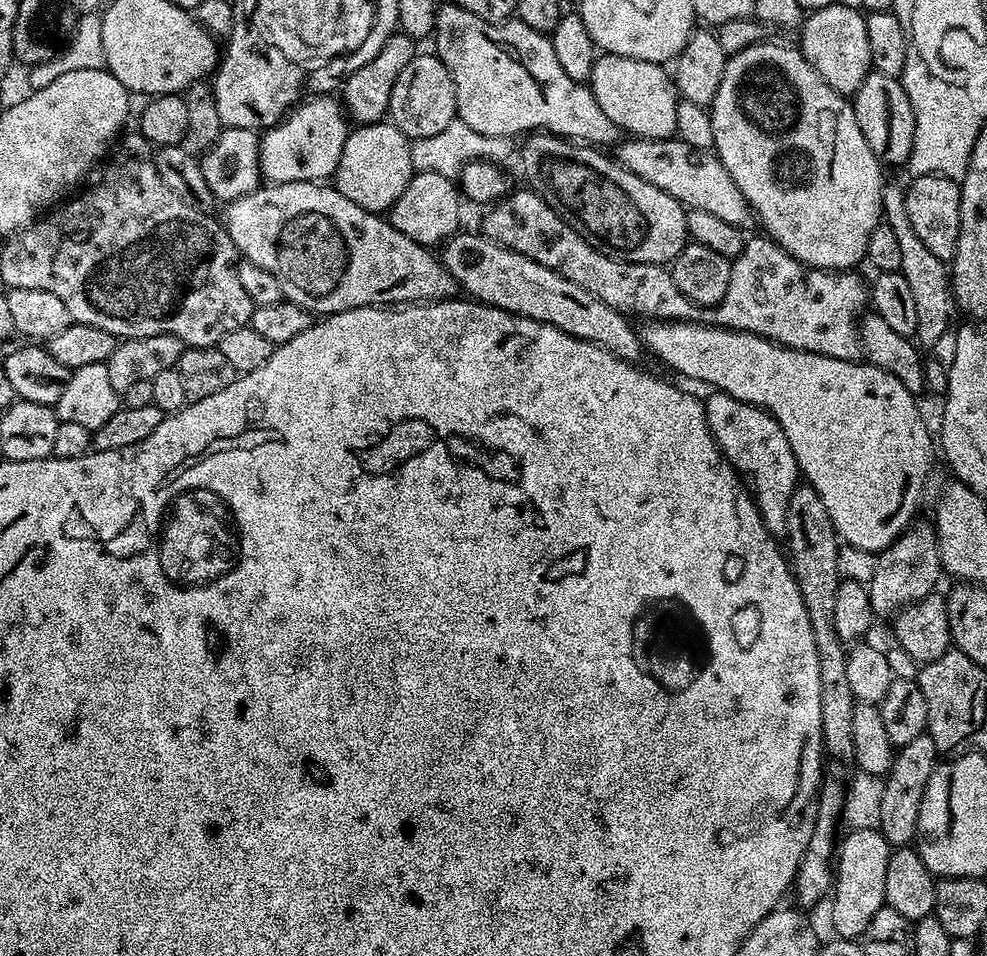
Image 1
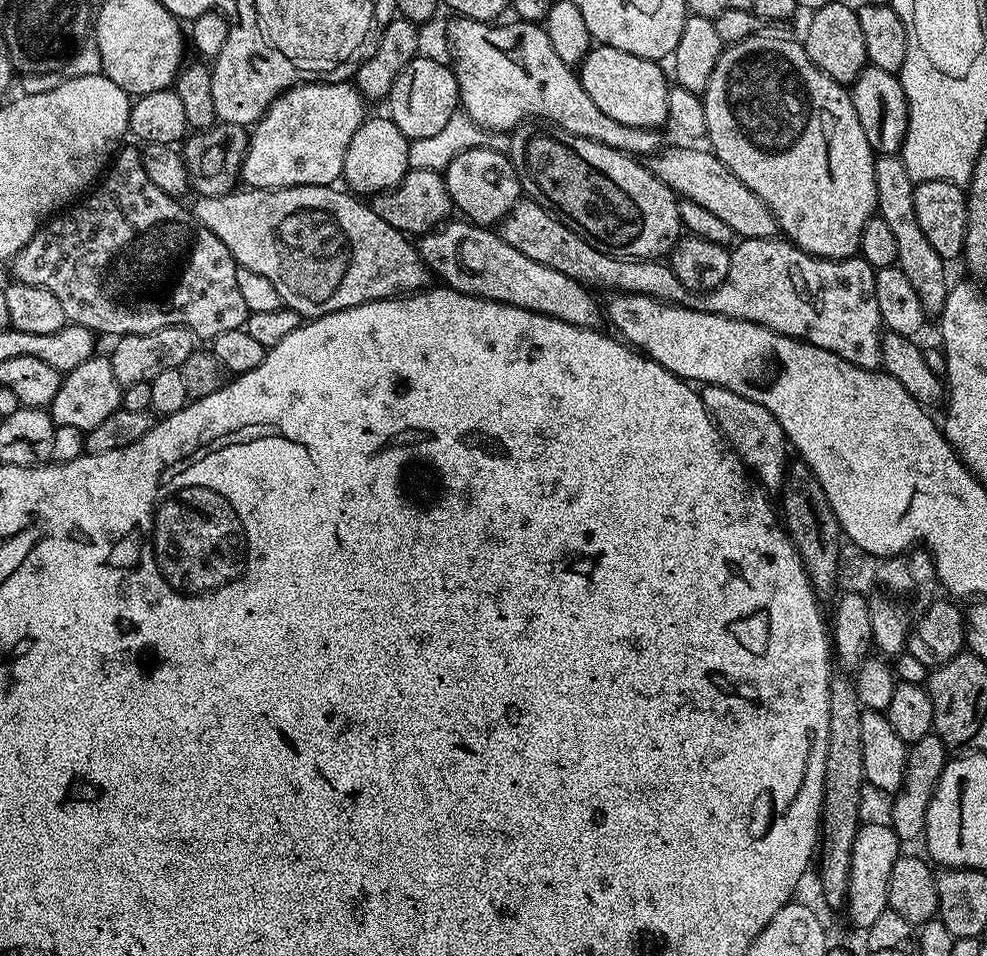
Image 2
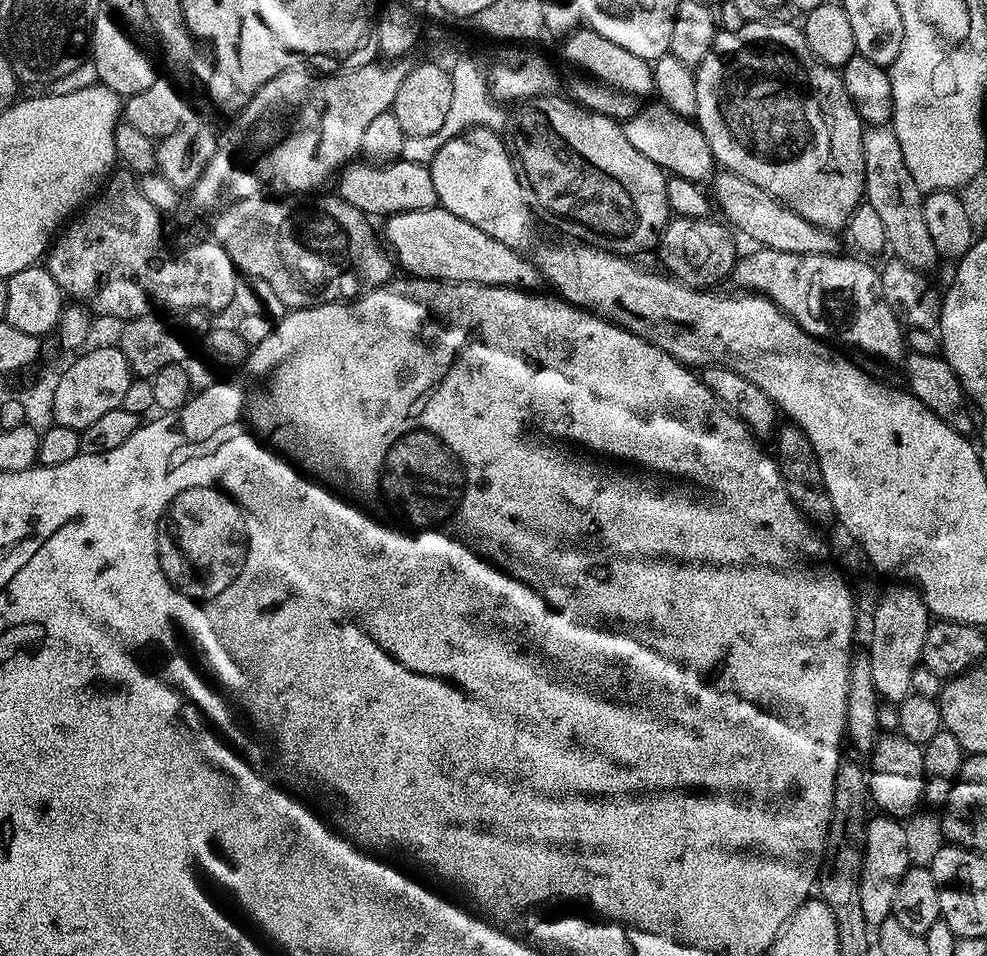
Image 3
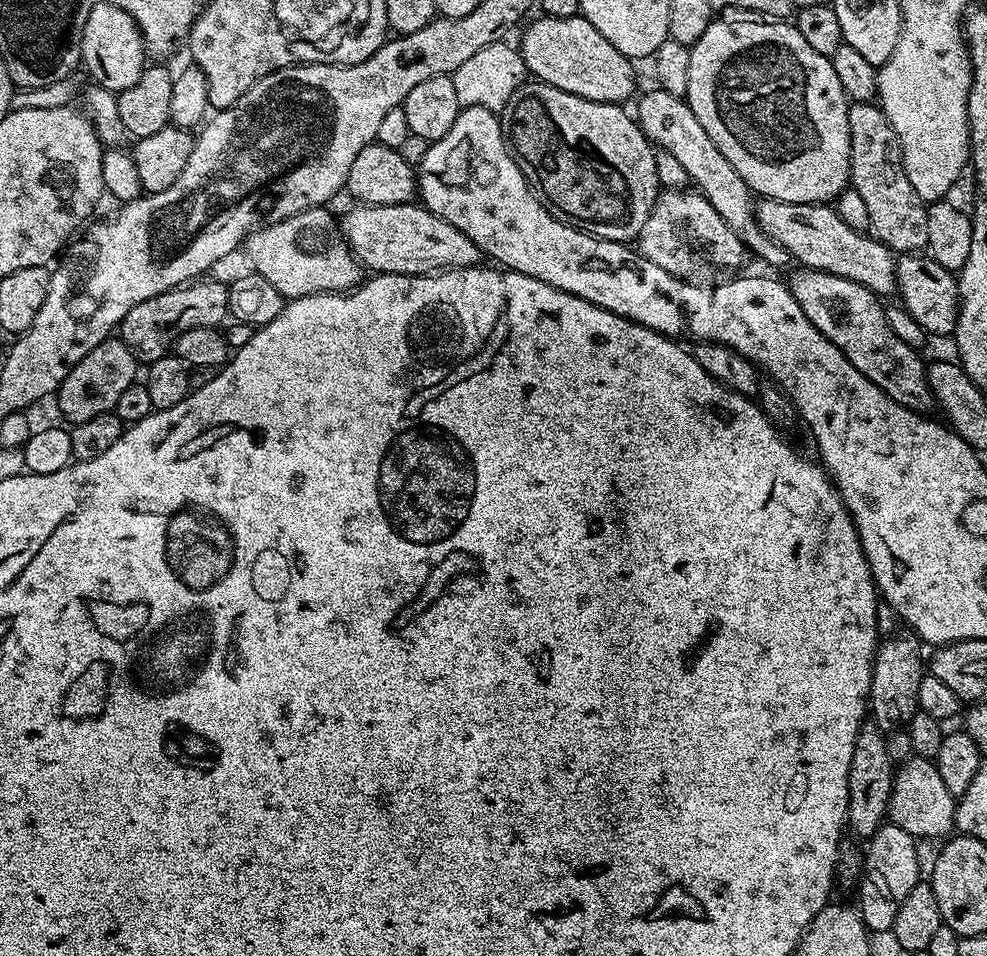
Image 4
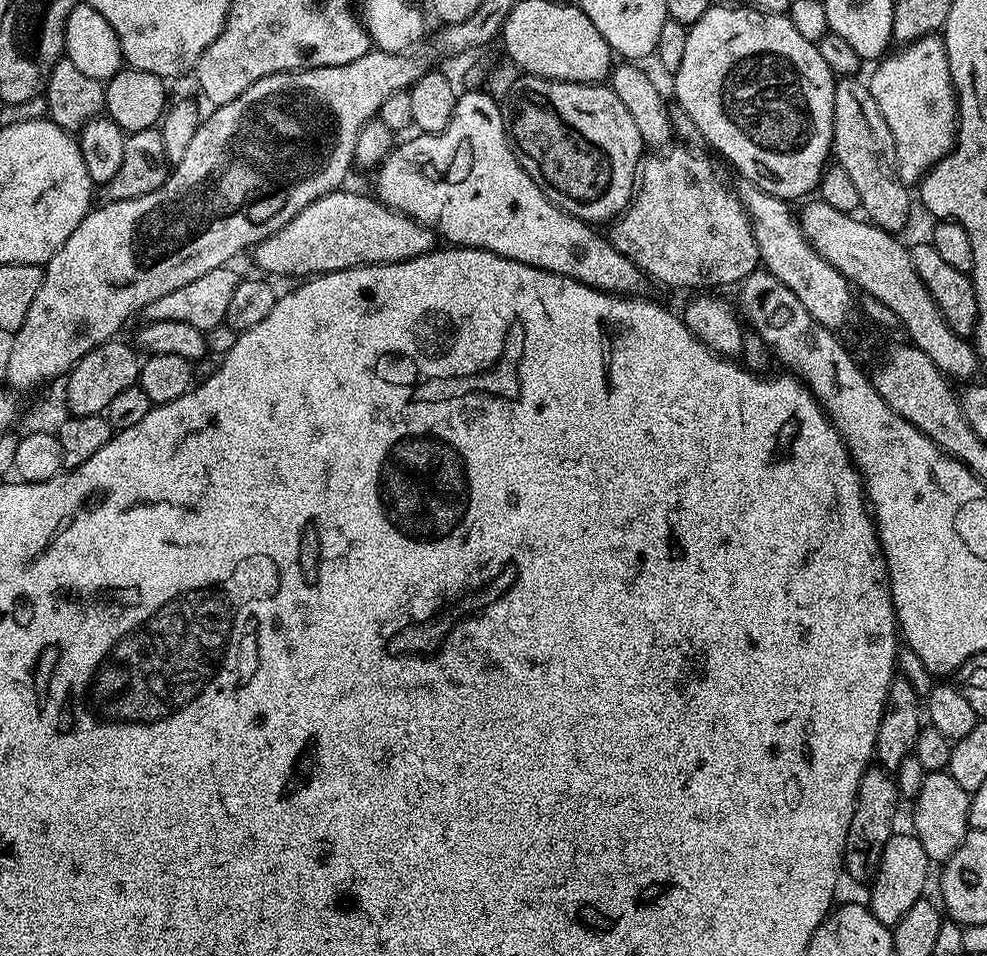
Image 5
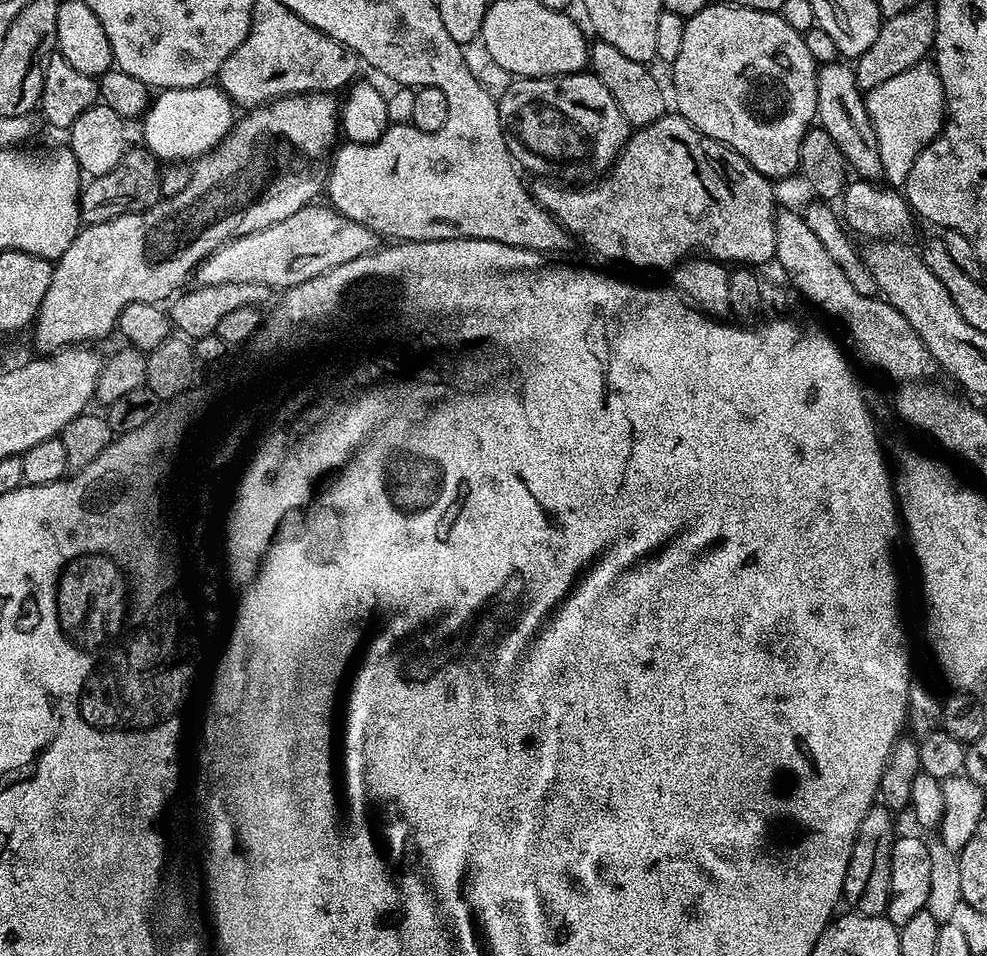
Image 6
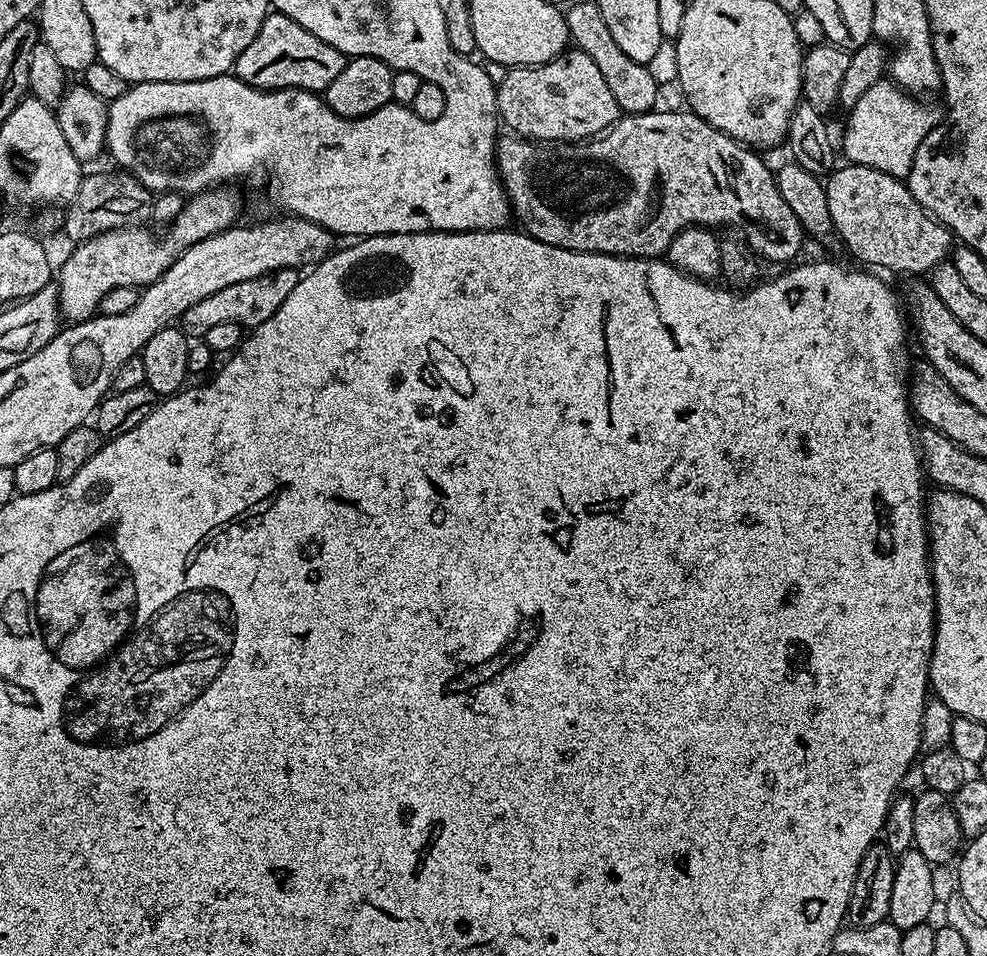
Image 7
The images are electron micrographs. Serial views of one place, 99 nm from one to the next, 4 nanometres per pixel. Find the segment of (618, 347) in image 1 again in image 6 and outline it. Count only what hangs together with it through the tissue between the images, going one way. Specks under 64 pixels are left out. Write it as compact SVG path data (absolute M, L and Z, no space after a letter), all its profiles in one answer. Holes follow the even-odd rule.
M313 202L302 210L290 214L290 218L282 218L282 222L274 222L262 230L254 230L250 234L242 234L233 240L227 240L215 248L200 264L196 265L194 280L197 285L225 284L226 282L254 282L265 284L269 290L287 290L330 270L334 266L342 266L342 262L354 262L354 258L362 258L362 254L374 252L378 247L378 233L360 221L354 221L342 215L327 203Z

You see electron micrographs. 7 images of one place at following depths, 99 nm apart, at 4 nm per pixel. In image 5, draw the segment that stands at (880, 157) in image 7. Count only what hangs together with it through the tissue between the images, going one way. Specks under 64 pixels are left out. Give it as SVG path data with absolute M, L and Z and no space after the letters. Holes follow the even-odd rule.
M939 35L923 36L920 40L915 40L896 51L900 52L893 51L873 67L877 68L873 70L872 80L867 81L867 86L874 94L874 102L878 102L878 110L882 110L882 118L886 118L886 126L890 126L890 134L894 134L900 176L905 184L912 186L947 152L952 151L952 145L956 142L958 115L956 88L952 85L950 62L946 58L944 42Z

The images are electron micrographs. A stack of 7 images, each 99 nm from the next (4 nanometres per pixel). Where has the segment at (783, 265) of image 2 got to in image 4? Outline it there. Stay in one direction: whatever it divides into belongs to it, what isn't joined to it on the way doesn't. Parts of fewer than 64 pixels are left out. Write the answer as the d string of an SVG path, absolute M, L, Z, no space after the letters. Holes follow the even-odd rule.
M801 266L796 270L792 277L787 277L786 283L798 306L802 306L802 314L806 314L819 332L826 334L826 338L846 354L859 372L890 394L894 402L921 414L931 413L934 397L928 384L926 360L920 357L917 349L894 334L886 320L885 305L880 305L881 297L850 278Z

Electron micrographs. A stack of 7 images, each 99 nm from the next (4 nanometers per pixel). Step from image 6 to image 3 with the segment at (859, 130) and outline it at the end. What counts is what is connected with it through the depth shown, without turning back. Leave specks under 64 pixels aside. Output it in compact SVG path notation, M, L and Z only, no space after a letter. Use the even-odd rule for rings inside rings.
M865 127L862 158L864 159L864 195L867 204L874 206L886 229L887 251L895 259L906 262L906 266L925 274L931 273L931 268L941 257L938 250L934 250L934 241L930 238L926 227L925 193L921 192L918 182L910 178L910 170L906 170L906 158L902 158L902 146L898 146L898 138L891 127Z

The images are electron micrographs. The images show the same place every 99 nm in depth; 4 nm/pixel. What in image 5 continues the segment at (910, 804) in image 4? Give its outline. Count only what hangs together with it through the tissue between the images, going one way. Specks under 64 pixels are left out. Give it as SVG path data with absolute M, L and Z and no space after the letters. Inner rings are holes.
M930 772L925 775L922 786L914 798L916 804L912 808L911 831L922 842L922 850L926 850L929 861L943 862L949 860L962 846L965 834L970 830L968 815L970 814L970 793L962 790L958 782L947 772Z

